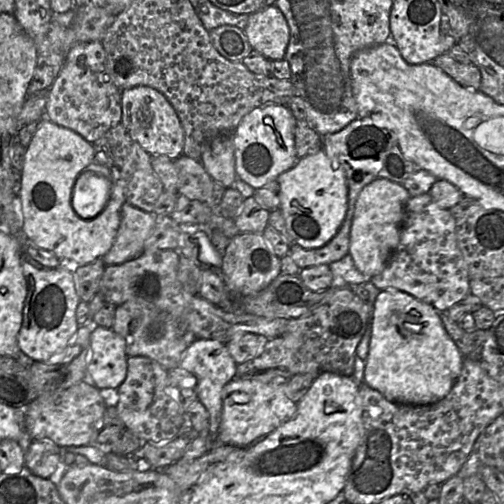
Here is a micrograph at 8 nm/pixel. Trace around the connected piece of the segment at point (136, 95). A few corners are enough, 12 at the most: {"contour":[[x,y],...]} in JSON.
{"contour":[[122,90],[121,124],[151,156],[183,154],[184,129],[164,94]]}

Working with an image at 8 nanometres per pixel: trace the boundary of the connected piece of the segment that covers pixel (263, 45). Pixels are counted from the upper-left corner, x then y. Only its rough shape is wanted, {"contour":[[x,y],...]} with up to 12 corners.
{"contour":[[275,5],[250,14],[243,31],[252,49],[284,59],[290,33]]}

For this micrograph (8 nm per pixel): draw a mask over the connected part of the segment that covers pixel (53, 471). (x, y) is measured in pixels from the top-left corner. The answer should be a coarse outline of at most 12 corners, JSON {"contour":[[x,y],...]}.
{"contour":[[33,440],[25,466],[57,487],[69,467],[51,440]]}

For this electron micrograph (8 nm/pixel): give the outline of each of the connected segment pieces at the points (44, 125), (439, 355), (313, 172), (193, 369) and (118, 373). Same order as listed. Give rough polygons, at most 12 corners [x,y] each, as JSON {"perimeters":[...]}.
{"perimeters":[[[43,118],[26,150],[22,231],[80,265],[111,249],[126,202],[81,218],[72,194],[85,170],[111,182],[93,143]],[[399,290],[374,303],[364,383],[431,405],[464,355],[441,313]],[[321,149],[280,174],[295,243],[327,244],[348,208],[343,170]],[[196,339],[184,351],[180,387],[194,388],[209,414],[212,447],[222,391],[237,364],[225,344]],[[93,326],[89,381],[113,394],[127,375],[124,339]]]}

